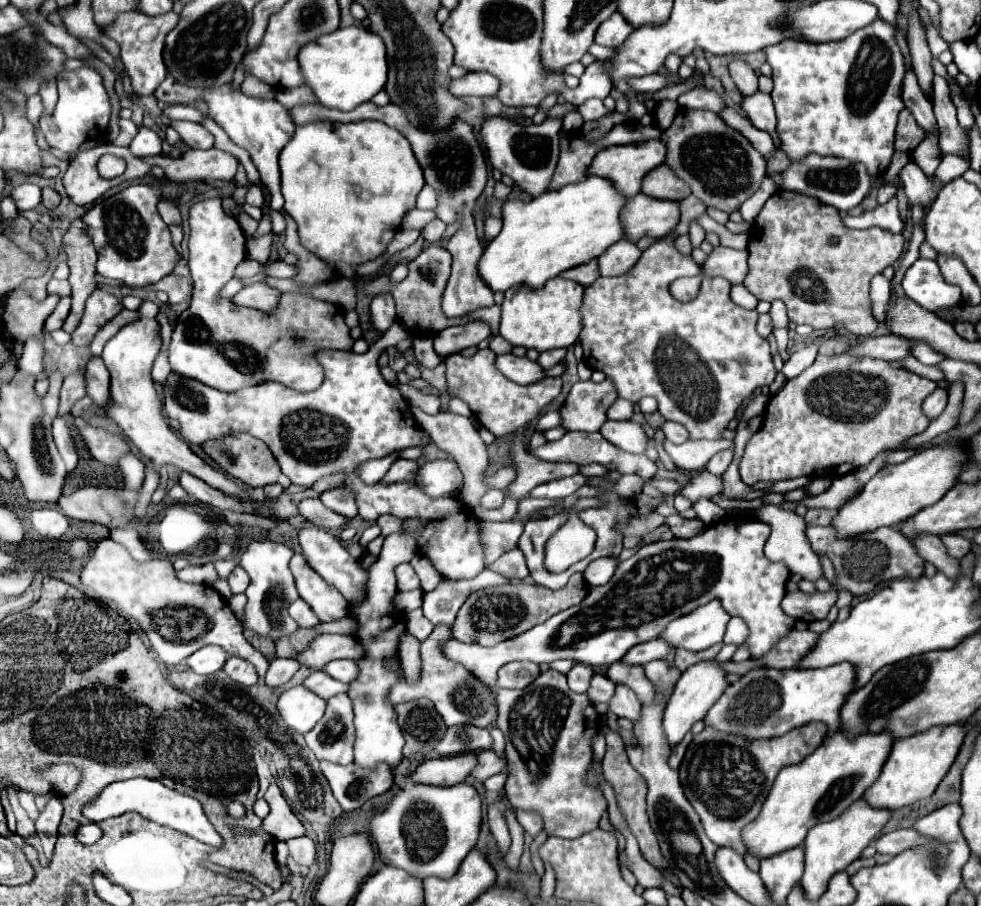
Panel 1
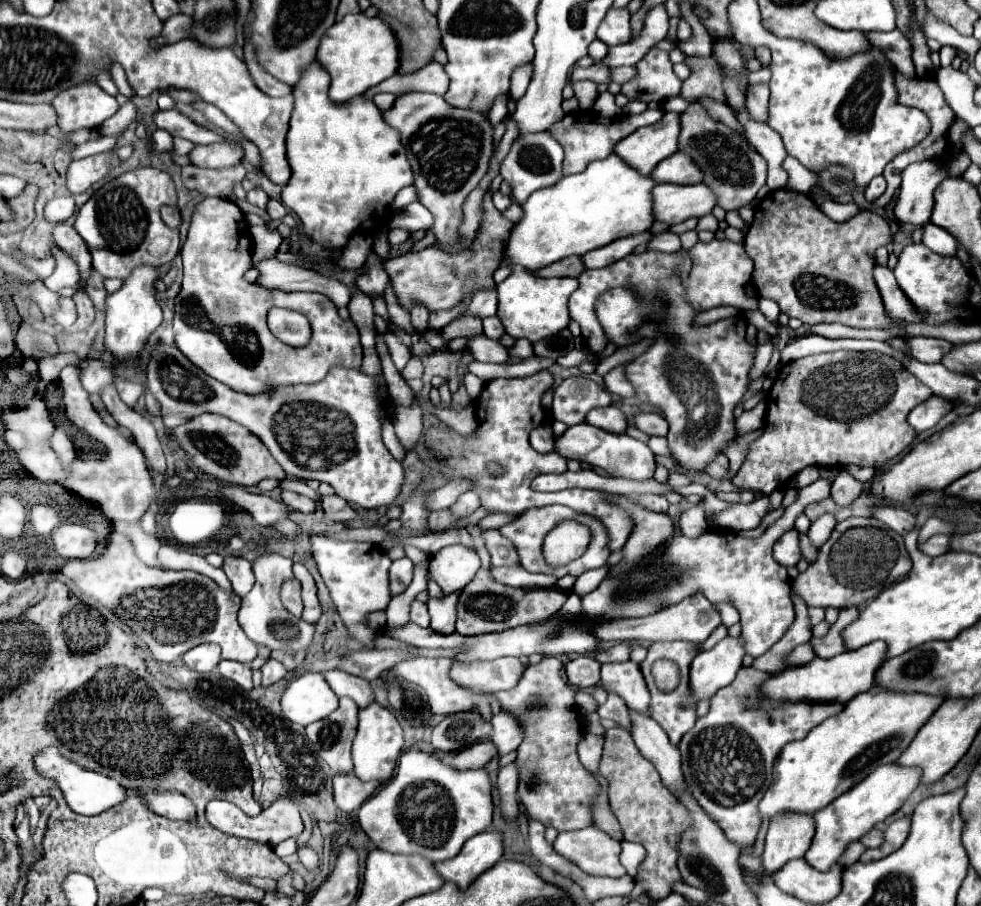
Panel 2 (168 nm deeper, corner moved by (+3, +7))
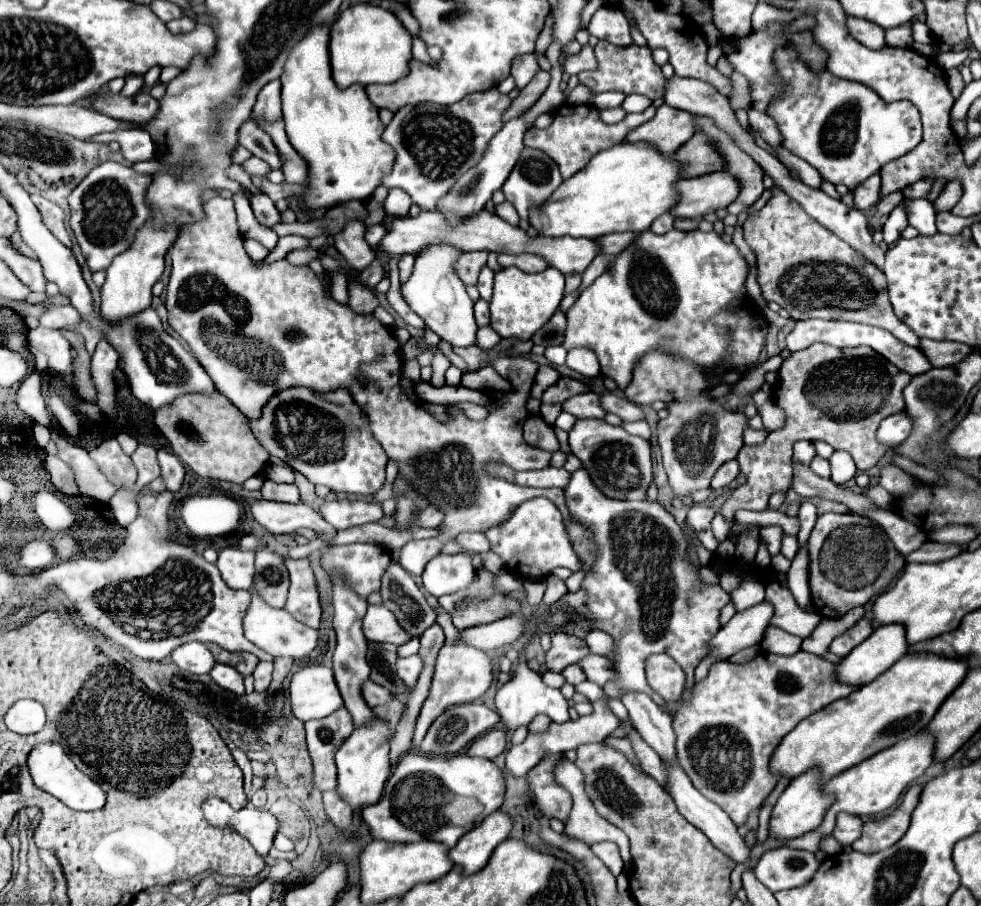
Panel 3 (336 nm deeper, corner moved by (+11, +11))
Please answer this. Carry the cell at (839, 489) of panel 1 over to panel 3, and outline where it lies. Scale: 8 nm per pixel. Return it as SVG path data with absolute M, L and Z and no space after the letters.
M717 514L717 516L713 518L713 532L715 532L715 538L717 538L719 542L723 542L723 540L727 538L731 526L733 526L733 522L729 522L725 516Z

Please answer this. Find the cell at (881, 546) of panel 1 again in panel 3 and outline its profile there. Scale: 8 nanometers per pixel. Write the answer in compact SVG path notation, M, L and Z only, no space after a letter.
M827 512L817 518L809 536L809 558L811 604L823 618L841 618L851 608L867 604L875 594L887 590L907 564L877 522L867 520L865 524L865 516L851 512Z

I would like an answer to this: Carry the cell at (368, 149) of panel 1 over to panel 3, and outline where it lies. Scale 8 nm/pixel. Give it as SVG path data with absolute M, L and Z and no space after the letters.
M329 26L313 28L305 40L293 48L289 60L285 62L285 72L281 76L281 100L283 100L283 118L285 118L285 132L293 148L303 156L307 162L307 180L303 184L303 202L309 208L331 208L335 204L351 202L351 200L367 200L375 192L383 178L391 172L395 162L393 148L383 142L381 134L385 130L383 122L379 120L377 106L371 104L363 86L349 86L347 90L339 90L331 78L329 68Z

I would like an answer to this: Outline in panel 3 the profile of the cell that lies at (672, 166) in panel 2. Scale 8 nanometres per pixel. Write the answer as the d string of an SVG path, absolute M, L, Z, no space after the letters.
M697 132L693 134L693 138L689 142L685 142L673 154L673 158L681 164L685 178L695 178L695 176L703 176L709 172L717 172L725 166L725 162L721 160L717 150L709 142L709 138L705 134L697 134Z

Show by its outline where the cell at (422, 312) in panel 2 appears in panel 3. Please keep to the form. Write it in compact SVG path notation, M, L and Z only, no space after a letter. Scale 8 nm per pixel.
M405 254L405 256L399 260L399 270L401 270L401 284L405 284L405 280L409 280L411 272L413 272L413 262L415 262L415 256L413 256L413 254Z

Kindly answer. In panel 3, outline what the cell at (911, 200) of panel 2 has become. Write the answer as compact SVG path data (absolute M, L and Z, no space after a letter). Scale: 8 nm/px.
M903 198L889 214L885 226L883 226L883 240L887 244L893 244L895 240L901 238L901 232L909 226L907 222L907 214L905 214L905 204L907 204L907 198Z

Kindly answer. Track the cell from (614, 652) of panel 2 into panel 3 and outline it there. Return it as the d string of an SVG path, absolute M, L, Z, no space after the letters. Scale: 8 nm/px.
M555 632L551 636L551 650L547 652L545 666L547 666L547 670L561 672L565 666L583 660L587 654L589 654L589 648L587 648L585 640L567 636L563 632Z

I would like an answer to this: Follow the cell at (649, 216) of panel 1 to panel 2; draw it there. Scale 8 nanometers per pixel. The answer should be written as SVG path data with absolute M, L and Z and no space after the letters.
M657 184L653 190L653 202L655 218L673 226L687 218L703 218L711 214L717 206L717 196L707 184Z

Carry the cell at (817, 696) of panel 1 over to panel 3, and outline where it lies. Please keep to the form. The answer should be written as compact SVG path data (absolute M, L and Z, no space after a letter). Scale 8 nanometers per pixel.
M899 624L889 628L877 628L865 642L855 646L841 662L837 664L835 680L849 686L865 686L869 680L875 680L877 674L891 668L907 652L905 632Z

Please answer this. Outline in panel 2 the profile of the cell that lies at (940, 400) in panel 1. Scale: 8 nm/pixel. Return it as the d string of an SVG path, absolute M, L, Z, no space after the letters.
M929 398L925 402L921 402L919 406L915 406L909 416L907 416L907 422L909 426L915 430L915 432L923 432L927 428L933 428L947 412L949 412L951 404L945 402L945 400L939 400L939 398Z

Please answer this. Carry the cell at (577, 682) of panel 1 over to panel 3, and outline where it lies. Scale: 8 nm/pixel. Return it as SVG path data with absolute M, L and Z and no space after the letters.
M569 664L561 674L563 674L563 676L567 678L567 682L573 684L573 686L579 684L579 682L583 682L583 680L587 680L587 678L585 678L585 672L581 670L579 664Z

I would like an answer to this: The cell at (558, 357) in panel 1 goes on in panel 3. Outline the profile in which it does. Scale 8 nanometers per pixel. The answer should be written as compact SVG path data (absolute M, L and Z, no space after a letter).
M557 310L553 314L553 318L543 328L539 328L539 332L533 334L531 342L533 344L543 344L543 346L561 344L565 340L565 330L567 330L567 318L561 310Z

